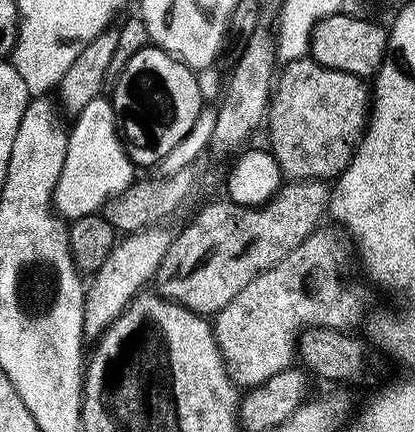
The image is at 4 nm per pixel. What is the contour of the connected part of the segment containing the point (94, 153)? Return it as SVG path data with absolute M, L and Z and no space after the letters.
M100 95L91 101L74 123L63 172L56 182L52 198L56 212L58 209L69 221L96 214L107 199L129 187L135 178L135 168L116 128L113 104L106 96Z

